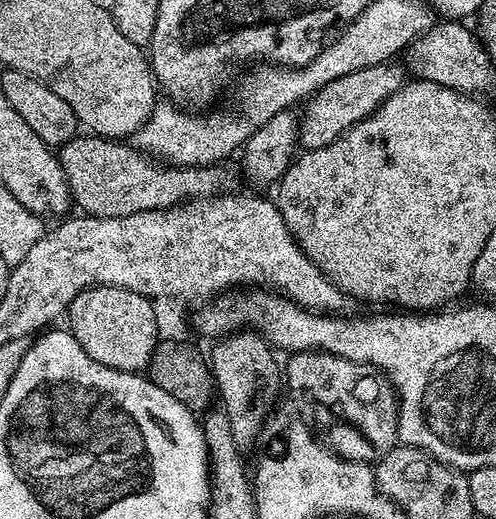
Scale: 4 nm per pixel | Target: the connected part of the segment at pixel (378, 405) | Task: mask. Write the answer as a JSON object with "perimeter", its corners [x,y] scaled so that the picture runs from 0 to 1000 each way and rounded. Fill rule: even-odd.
{"perimeter":[[[603,674],[579,690],[585,692],[573,697],[575,750],[585,750],[603,794],[611,798],[603,800],[647,838],[655,857],[675,875],[712,890],[754,894],[792,859],[804,857],[802,763],[794,757],[794,744],[774,713],[762,713],[740,697],[720,697],[694,686],[665,682],[659,674]]]}

